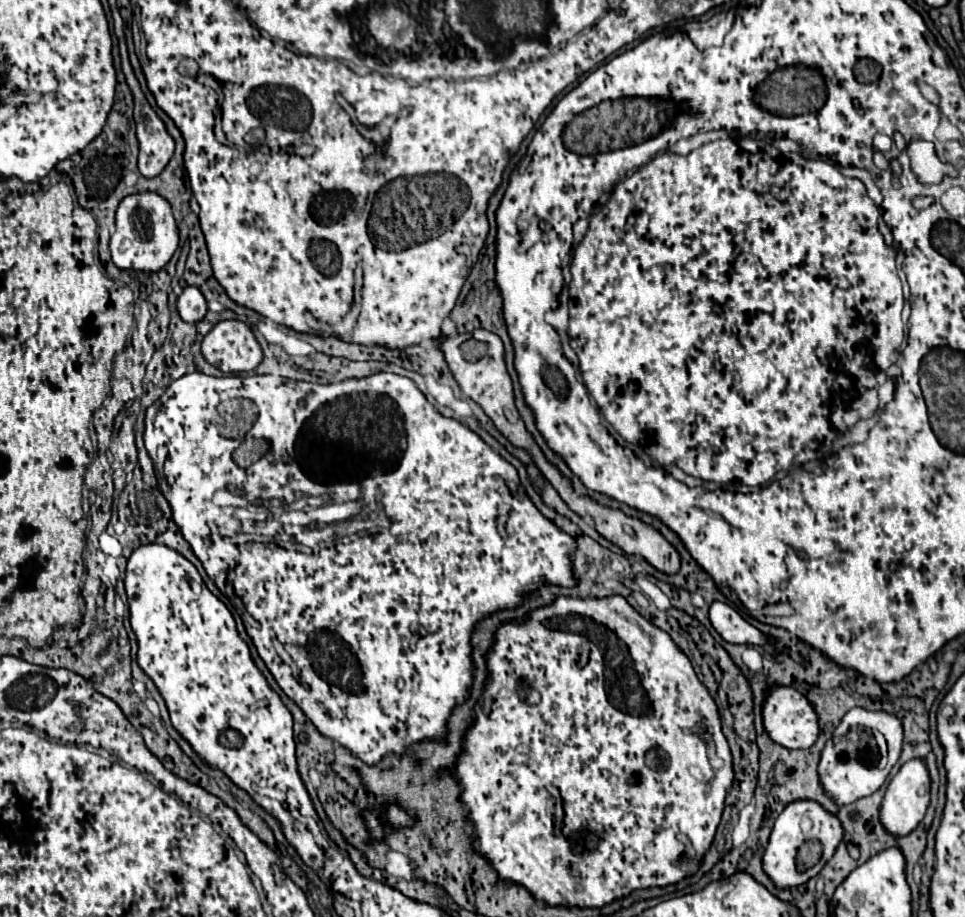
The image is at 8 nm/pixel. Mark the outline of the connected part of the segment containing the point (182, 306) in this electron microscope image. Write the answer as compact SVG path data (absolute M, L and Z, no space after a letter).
M194 286L184 288L184 292L178 296L178 312L180 312L180 318L190 324L204 320L206 300L202 298L202 292Z

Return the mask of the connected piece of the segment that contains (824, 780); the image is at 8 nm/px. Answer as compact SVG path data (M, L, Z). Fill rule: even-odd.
M854 708L850 710L838 728L834 730L834 738L828 740L826 748L822 750L820 764L818 764L818 776L824 792L838 804L852 804L858 798L866 798L874 794L888 778L892 766L898 762L902 750L902 724L896 716L886 714L886 712L870 712L864 708ZM874 726L878 726L880 734L888 742L888 762L884 768L878 768L880 762L880 752L878 744L874 738Z

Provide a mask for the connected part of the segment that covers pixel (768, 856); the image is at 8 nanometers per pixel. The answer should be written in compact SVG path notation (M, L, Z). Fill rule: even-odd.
M800 800L800 802L792 802L784 808L784 812L778 816L774 828L772 828L772 834L770 834L770 842L766 846L766 852L764 852L764 858L762 858L762 866L764 866L764 872L768 874L768 878L780 888L780 890L788 890L788 888L794 888L794 886L800 886L800 884L806 884L810 878L814 878L822 868L824 864L832 858L836 846L840 844L842 840L842 826L838 822L838 818L834 818L832 814L828 814L826 810L822 810L822 806L818 806L816 802L812 800ZM806 840L818 840L822 846L824 846L824 854L822 854L822 860L810 868L808 872L800 874L796 870L796 864L794 864L794 858L796 858L796 852L798 848L806 842Z

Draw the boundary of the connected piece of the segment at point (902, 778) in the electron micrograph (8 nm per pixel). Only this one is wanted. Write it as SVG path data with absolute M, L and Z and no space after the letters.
M906 762L898 774L890 780L882 806L880 806L880 822L884 826L884 830L892 836L908 836L924 818L926 808L930 802L930 774L926 770L924 762Z

